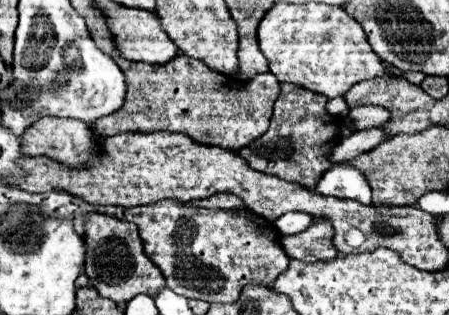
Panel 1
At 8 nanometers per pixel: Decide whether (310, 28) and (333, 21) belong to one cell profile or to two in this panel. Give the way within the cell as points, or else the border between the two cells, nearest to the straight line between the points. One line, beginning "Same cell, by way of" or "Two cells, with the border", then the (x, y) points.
Same cell, by way of (323, 26)

